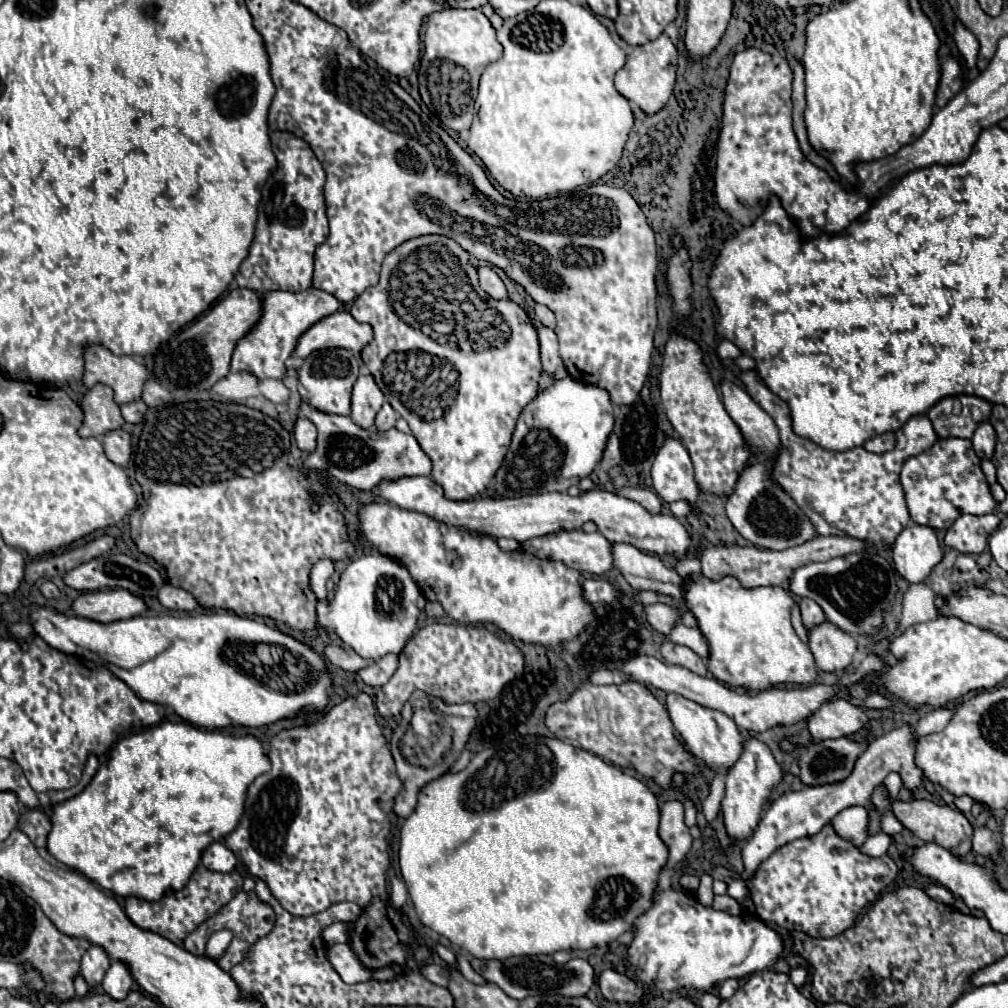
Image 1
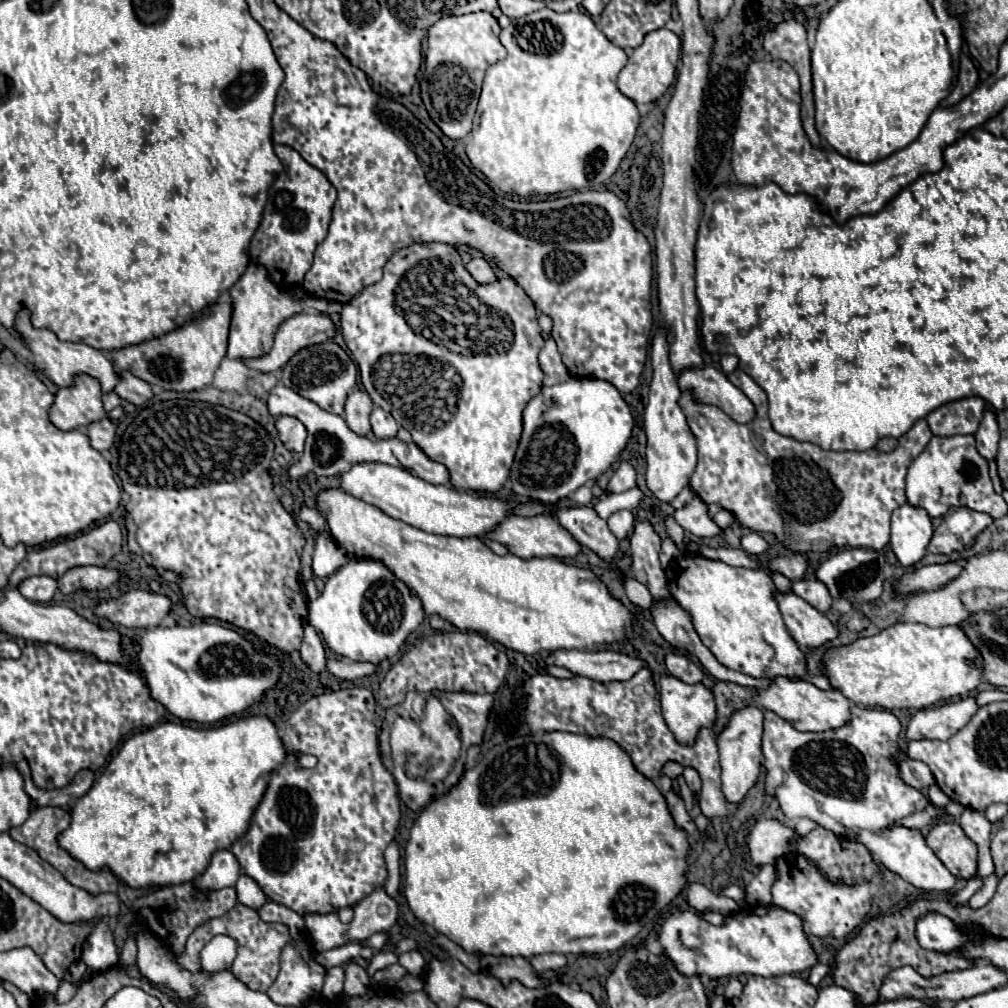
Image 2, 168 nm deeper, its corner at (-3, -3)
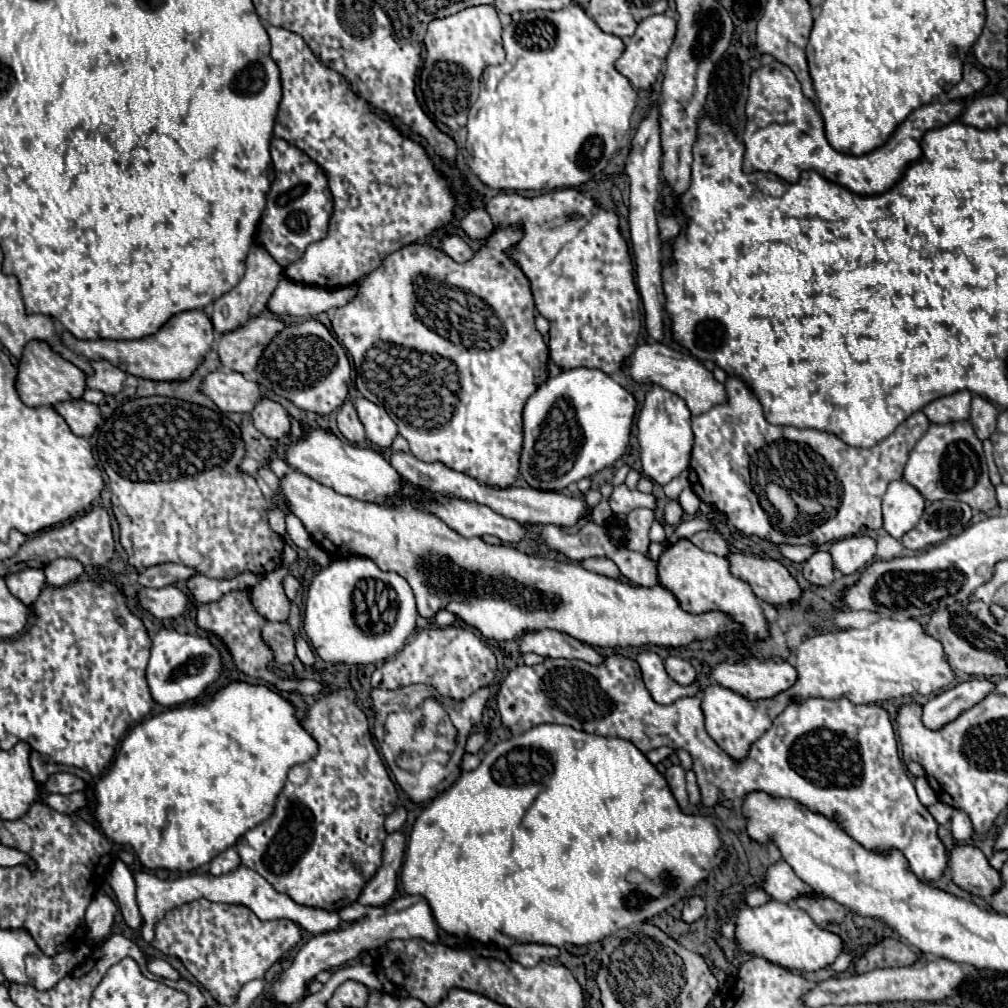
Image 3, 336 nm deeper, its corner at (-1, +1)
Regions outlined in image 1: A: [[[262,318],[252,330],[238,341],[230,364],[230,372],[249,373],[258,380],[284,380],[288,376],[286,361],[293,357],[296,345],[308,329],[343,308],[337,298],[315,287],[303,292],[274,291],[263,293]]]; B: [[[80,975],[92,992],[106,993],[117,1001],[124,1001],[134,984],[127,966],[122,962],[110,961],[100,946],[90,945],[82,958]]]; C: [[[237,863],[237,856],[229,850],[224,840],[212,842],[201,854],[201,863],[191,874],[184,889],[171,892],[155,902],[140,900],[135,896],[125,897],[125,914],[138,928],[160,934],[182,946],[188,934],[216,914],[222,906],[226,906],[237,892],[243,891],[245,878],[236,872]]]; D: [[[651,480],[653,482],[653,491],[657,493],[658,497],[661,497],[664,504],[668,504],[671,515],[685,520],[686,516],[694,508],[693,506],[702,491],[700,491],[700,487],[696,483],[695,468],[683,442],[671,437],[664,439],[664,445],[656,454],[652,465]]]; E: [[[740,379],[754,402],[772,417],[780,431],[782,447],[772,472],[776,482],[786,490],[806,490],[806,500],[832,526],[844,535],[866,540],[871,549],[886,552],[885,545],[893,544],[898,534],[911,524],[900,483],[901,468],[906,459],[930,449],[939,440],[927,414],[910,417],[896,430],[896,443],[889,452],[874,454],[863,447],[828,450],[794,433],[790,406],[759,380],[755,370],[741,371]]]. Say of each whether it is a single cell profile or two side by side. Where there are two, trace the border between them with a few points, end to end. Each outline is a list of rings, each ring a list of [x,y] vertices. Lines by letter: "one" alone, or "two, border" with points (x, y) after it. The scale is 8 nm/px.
A: one
B: two, border (111, 961), (103, 975), (100, 990)
C: two, border (200, 863), (214, 871), (229, 872), (234, 870)
D: two, border (668, 504), (672, 501), (682, 500), (693, 505)
E: one

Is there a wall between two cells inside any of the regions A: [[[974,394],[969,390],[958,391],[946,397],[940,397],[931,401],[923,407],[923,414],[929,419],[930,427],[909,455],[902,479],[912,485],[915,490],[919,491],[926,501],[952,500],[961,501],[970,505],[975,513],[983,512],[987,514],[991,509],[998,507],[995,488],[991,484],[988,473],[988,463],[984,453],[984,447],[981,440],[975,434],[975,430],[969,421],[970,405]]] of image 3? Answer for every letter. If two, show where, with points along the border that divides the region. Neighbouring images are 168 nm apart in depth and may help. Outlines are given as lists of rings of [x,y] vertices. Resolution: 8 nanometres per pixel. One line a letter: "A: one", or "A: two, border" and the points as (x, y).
A: two, border (968, 420), (954, 420), (946, 423), (932, 422), (930, 424)

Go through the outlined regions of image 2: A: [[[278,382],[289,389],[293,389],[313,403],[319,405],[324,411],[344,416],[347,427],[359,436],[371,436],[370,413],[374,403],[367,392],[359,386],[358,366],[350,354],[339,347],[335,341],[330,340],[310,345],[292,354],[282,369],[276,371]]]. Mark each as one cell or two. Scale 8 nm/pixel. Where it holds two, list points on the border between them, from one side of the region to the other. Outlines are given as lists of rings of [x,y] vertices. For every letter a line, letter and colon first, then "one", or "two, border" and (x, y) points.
A: two, border (359, 386), (346, 397), (343, 407), (344, 415)

